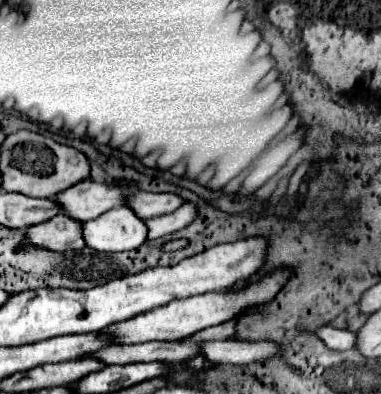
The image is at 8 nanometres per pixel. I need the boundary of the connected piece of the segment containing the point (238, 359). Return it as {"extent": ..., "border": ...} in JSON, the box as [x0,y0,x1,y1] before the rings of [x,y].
{"extent":[199,341,271,365],"border":[[[201,341],[199,355],[211,363],[231,363],[231,365],[247,365],[251,361],[263,361],[263,357],[271,353],[271,341],[243,345],[237,341]]]}

